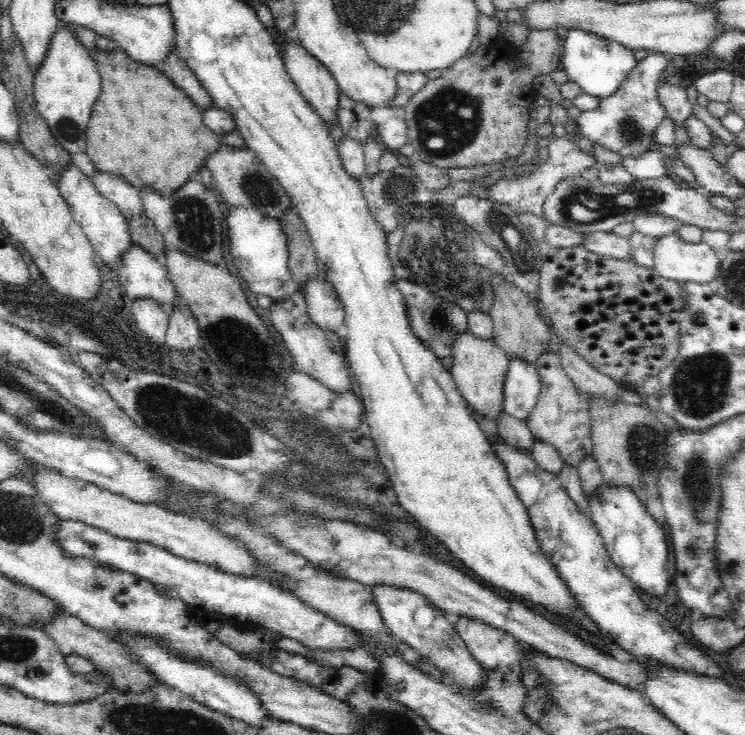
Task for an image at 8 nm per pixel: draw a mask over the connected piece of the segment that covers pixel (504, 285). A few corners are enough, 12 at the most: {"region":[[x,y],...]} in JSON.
{"region":[[490,278],[494,344],[534,366],[552,344],[530,298]]}

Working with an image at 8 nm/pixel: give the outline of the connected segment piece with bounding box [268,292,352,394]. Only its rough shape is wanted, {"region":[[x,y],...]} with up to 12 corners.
{"region":[[304,294],[268,308],[294,372],[350,392],[344,336],[308,314]]}

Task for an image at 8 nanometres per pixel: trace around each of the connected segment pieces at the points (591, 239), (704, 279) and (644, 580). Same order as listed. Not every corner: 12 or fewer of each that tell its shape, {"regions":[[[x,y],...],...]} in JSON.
{"regions":[[[592,232],[582,248],[610,260],[630,262],[630,238]],[[676,234],[654,244],[666,280],[708,286],[720,276],[710,244]],[[626,488],[588,500],[612,562],[664,596],[668,544]]]}

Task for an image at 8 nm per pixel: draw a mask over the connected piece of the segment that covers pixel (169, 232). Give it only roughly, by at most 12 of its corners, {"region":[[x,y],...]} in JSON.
{"region":[[200,180],[142,188],[166,250],[222,266],[220,198]]}

